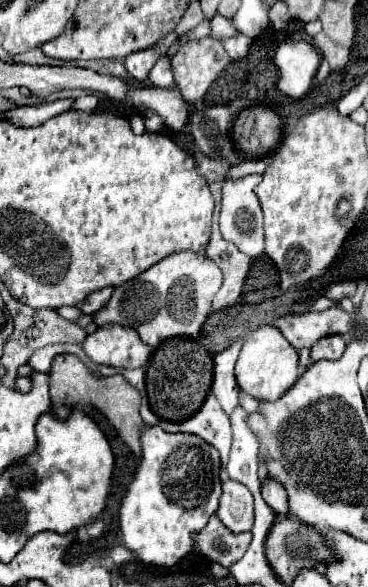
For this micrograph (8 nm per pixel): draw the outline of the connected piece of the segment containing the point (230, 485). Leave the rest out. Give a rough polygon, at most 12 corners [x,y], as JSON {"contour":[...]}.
{"contour":[[222,481],[216,515],[232,533],[254,523],[252,493]]}

